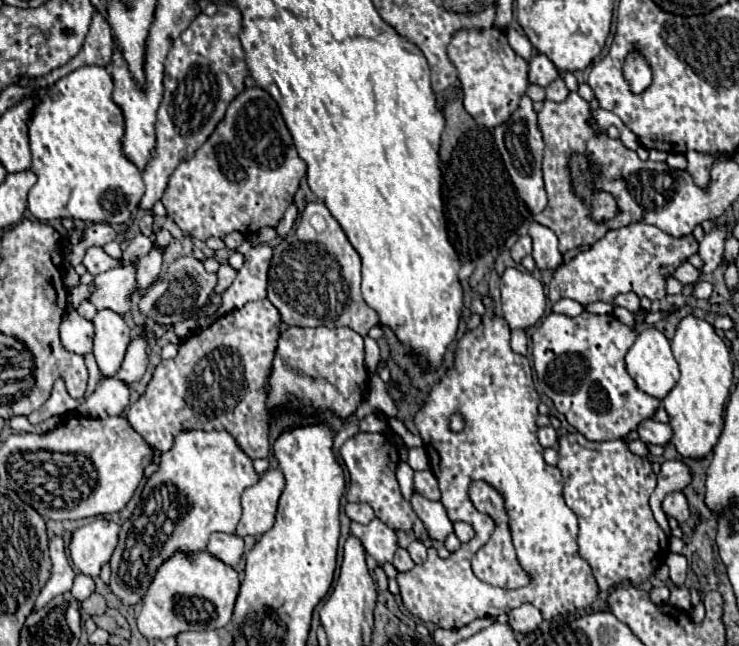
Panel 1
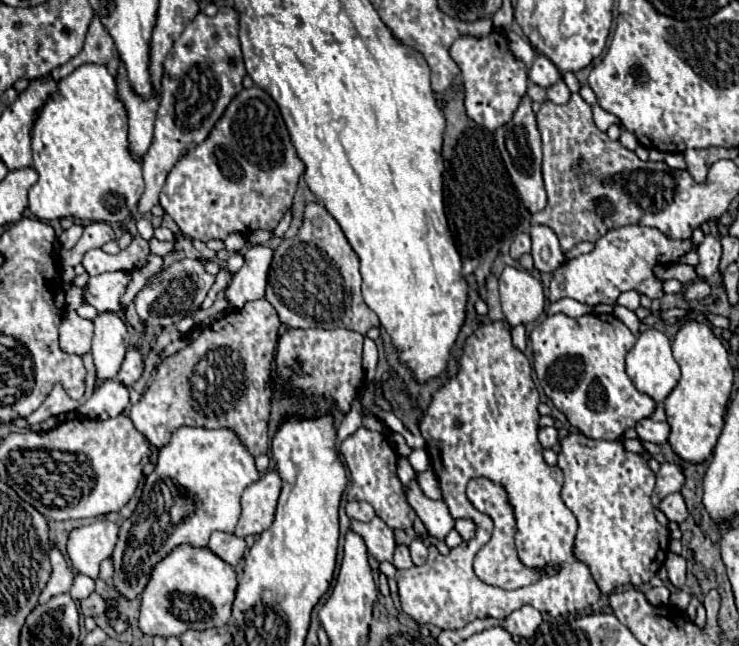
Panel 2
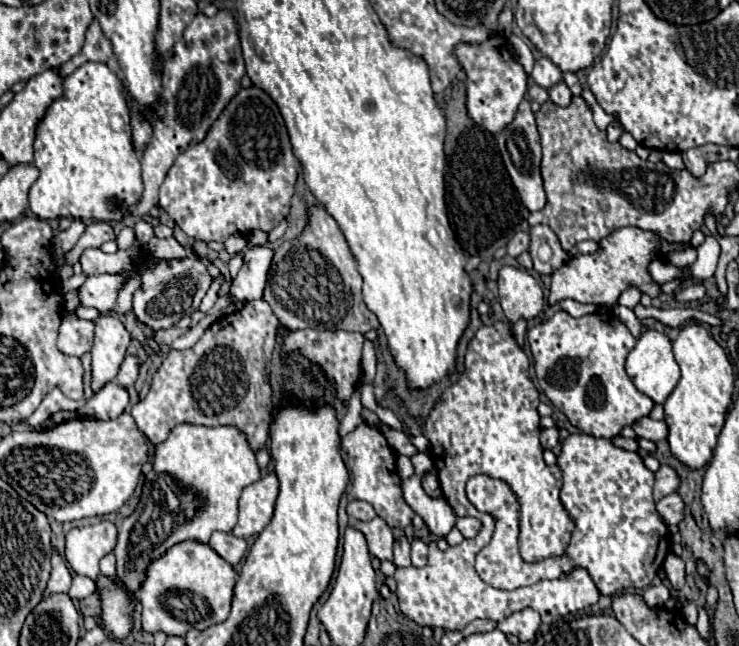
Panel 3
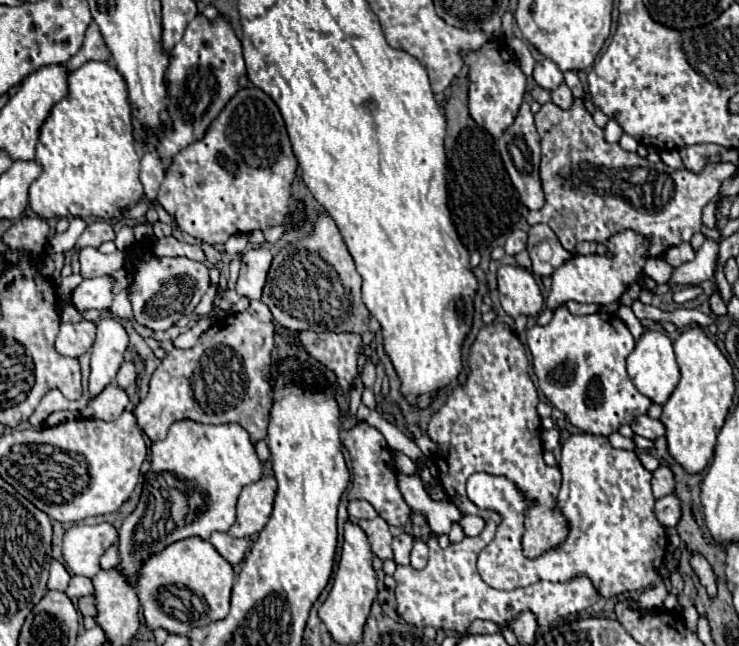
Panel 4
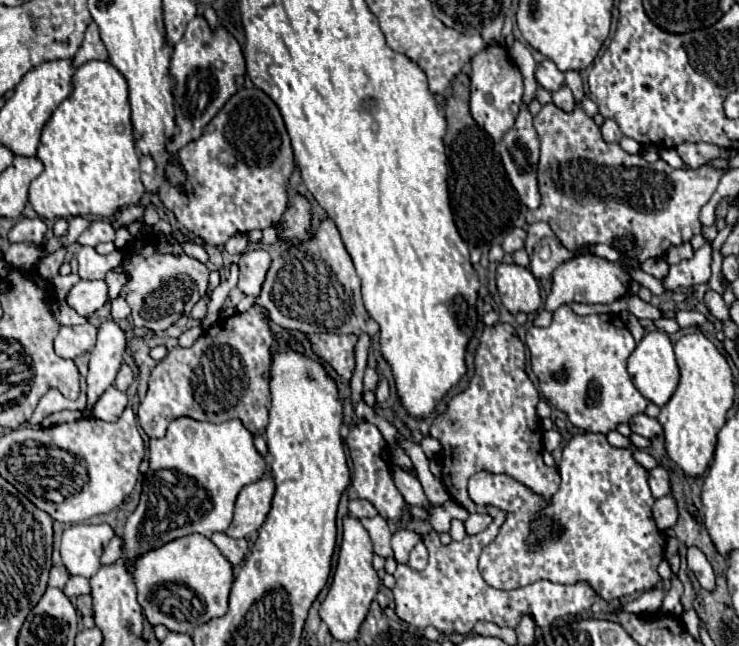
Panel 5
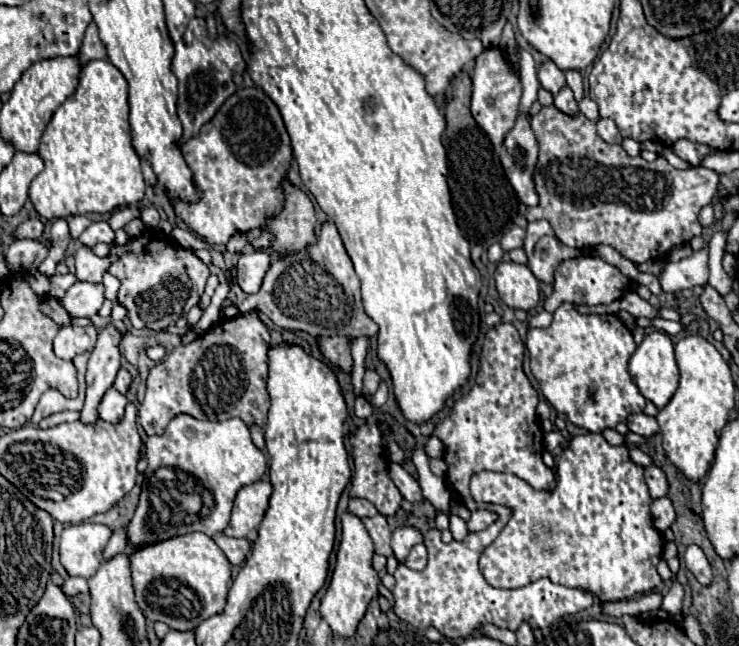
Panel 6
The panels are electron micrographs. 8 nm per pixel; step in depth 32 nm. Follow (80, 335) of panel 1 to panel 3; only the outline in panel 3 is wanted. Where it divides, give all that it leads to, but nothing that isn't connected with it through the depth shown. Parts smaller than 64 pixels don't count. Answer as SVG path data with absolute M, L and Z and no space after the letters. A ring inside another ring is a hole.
M70 312L60 324L58 348L60 352L70 356L82 356L90 352L92 338L94 338L94 322L82 320L74 312Z

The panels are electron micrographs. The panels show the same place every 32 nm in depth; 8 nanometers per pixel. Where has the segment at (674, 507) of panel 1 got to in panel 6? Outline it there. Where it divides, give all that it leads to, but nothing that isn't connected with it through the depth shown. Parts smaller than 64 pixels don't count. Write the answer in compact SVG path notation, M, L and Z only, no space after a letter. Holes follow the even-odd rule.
M668 496L654 500L654 504L652 504L652 522L654 522L654 526L660 532L664 532L666 528L670 528L674 524L674 520L676 520L676 510L674 510L672 500Z

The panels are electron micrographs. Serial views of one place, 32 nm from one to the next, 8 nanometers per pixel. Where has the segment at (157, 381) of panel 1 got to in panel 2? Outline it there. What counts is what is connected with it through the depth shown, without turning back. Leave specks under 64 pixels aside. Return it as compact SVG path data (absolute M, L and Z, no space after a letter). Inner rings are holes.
M268 300L248 302L240 310L232 310L222 318L214 320L202 334L174 356L164 358L156 368L154 380L148 386L140 402L132 404L128 418L134 428L156 448L164 448L170 436L180 426L194 428L228 428L238 438L258 438L258 444L268 444L268 418L270 418L270 364L274 360L274 348L278 342L280 318Z

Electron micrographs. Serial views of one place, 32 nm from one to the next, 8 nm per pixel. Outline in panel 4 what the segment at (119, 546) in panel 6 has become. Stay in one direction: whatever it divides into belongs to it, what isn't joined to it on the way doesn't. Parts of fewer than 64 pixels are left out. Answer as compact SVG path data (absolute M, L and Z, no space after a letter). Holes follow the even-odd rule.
M116 544L112 548L108 548L108 552L100 558L100 566L102 570L114 570L118 566L118 554L116 554Z

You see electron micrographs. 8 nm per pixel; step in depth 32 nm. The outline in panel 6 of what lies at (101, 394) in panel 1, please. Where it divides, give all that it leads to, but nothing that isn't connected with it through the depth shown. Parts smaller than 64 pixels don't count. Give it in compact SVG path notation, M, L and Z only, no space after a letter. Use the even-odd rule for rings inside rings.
M110 388L110 390L102 396L102 400L100 400L100 404L98 404L98 416L100 416L102 420L106 420L106 422L118 422L118 420L122 418L122 414L124 414L126 404L128 404L126 396L120 394L116 388Z

